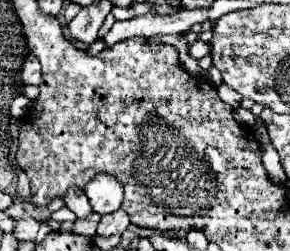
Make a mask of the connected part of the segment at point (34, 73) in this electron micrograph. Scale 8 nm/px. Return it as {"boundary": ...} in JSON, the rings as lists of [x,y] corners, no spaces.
{"boundary":[[[33,54],[25,62],[21,78],[23,78],[23,84],[41,84],[41,64]]]}

